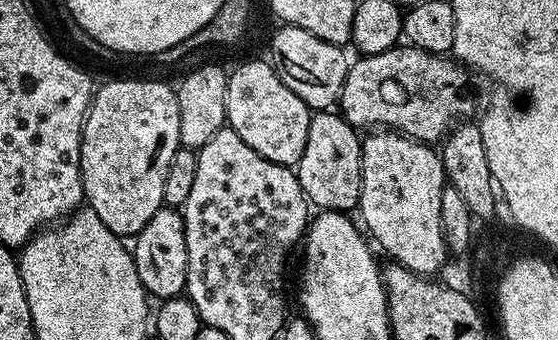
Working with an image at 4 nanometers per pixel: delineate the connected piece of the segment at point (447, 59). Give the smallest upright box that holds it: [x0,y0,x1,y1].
[338,47,472,143]

